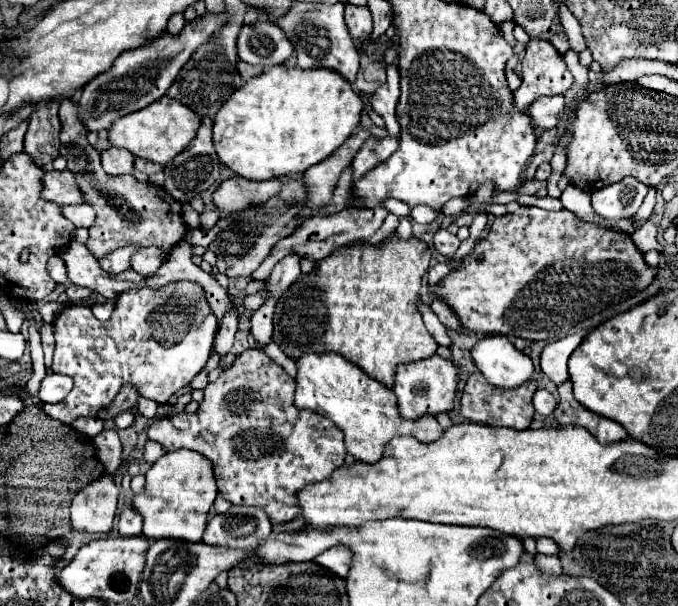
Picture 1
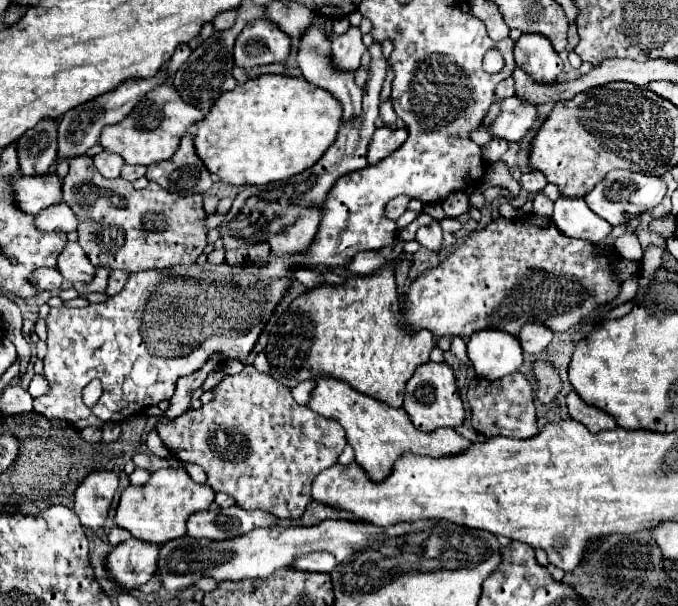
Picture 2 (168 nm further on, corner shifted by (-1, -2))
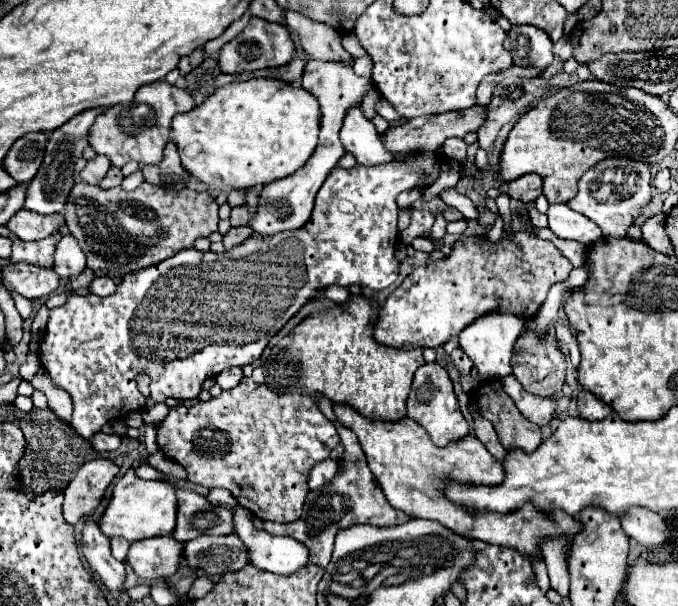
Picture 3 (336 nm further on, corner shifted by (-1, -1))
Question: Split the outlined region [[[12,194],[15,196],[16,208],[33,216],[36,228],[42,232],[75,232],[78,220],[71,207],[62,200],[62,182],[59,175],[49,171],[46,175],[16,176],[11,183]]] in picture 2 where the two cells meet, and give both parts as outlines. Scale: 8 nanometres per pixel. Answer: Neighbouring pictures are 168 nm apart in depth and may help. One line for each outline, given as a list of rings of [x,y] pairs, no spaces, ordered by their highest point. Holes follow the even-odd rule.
[[[53,171],[33,177],[16,176],[11,188],[16,208],[32,216],[62,200],[62,182]]]
[[[63,200],[46,207],[43,211],[33,215],[36,228],[42,232],[75,232],[78,227],[78,220],[71,207],[68,207]]]

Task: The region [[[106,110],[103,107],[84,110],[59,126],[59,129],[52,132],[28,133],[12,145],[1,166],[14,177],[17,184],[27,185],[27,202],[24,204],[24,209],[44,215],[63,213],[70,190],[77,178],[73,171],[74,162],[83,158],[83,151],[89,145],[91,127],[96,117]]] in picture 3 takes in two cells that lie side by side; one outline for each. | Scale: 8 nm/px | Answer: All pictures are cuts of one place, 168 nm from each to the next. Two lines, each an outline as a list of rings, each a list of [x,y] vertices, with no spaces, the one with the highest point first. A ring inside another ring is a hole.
[[[106,108],[88,109],[70,118],[64,125],[49,132],[49,140],[44,160],[35,178],[27,185],[27,202],[24,209],[38,214],[50,215],[63,213],[70,190],[75,184],[77,175],[73,167],[79,158],[83,158],[83,151],[89,145],[88,138],[92,125],[99,114],[106,112]]]
[[[49,132],[28,133],[12,145],[2,165],[17,184],[26,184],[35,178],[44,160]]]

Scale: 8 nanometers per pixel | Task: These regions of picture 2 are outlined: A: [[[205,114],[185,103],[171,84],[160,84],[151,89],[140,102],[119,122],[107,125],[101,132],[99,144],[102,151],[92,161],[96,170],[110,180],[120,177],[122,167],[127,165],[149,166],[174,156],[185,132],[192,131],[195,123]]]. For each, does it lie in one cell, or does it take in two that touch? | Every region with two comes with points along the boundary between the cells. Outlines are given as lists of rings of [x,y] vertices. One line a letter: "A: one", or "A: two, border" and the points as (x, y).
A: two, border (102, 150), (115, 152), (123, 160), (124, 164)

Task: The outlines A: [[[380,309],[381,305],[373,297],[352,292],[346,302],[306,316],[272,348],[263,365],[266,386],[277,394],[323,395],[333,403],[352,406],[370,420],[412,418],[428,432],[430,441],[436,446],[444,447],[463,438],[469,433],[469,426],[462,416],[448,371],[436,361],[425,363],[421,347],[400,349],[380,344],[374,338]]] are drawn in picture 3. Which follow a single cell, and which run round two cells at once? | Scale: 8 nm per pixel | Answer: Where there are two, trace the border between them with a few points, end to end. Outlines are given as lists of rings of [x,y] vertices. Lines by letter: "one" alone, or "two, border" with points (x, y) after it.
A: two, border (425, 363), (413, 375), (405, 404), (407, 416)

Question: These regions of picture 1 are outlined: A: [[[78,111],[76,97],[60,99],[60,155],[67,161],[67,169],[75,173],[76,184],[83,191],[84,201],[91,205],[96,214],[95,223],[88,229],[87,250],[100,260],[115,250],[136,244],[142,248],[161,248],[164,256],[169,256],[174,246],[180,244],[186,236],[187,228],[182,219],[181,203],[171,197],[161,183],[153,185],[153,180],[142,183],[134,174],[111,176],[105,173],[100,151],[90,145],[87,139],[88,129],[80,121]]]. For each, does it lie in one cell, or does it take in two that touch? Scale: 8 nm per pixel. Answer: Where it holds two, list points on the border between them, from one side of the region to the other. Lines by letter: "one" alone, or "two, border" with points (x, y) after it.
A: one

